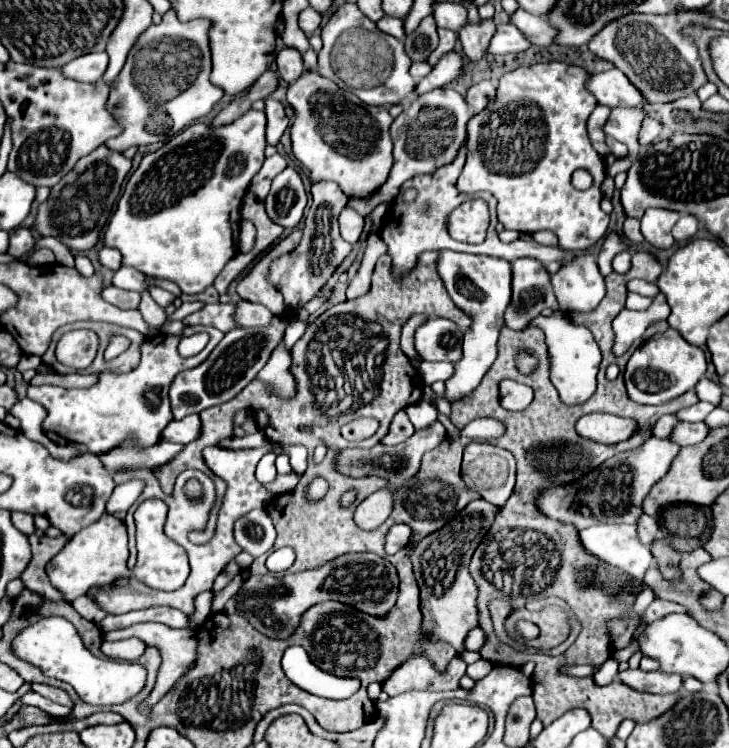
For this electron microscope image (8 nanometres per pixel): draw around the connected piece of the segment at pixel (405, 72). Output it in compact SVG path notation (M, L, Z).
M383 34L383 38L389 42L389 46L393 50L393 70L391 70L391 76L387 80L383 80L383 84L375 84L375 88L357 88L353 92L365 104L373 104L373 106L401 104L415 90L415 80L409 74L411 60L409 60L409 56L403 50L401 40L397 40L393 36L385 36L385 34Z

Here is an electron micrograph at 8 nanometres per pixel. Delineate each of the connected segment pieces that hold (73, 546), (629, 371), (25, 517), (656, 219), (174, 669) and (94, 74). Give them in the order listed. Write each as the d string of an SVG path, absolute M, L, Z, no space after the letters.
M103 514L95 524L83 528L77 532L71 542L65 544L65 548L47 564L47 576L53 582L55 588L59 588L69 602L83 596L87 588L95 584L111 584L111 580L119 580L123 576L129 576L127 558L127 530L121 520L117 520L111 514Z
M669 328L649 338L629 358L625 368L625 384L629 398L637 404L665 404L685 394L687 390L695 388L695 384L703 378L705 368L707 368L705 352L689 344L677 330Z
M13 512L11 514L15 528L19 528L23 534L31 536L35 532L35 524L33 524L33 516L31 514L21 514L21 512Z
M647 208L647 212L641 218L641 232L645 240L657 248L671 248L673 236L671 228L679 220L679 212L665 210L665 208Z
M147 622L147 624L133 624L129 628L123 628L123 630L115 630L115 632L105 632L103 634L105 640L125 640L125 638L139 638L143 640L147 646L153 646L159 650L161 654L161 666L159 666L157 674L157 682L155 682L155 688L153 692L149 694L149 698L145 700L143 704L143 712L149 712L149 706L159 702L173 686L175 682L195 664L197 660L197 636L195 632L191 630L173 630L173 628L167 628L163 624L155 624L155 622Z
M95 52L87 56L79 56L61 68L65 78L77 82L97 82L107 68L107 52Z

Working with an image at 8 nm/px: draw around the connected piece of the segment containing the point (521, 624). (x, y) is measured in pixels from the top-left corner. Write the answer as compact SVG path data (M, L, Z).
M519 621L517 624L517 629L524 640L532 640L539 634L538 627L528 621Z

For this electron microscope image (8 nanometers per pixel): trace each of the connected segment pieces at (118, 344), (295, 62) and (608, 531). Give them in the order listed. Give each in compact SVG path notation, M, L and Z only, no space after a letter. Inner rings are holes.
M113 336L111 338L111 344L107 346L107 350L105 350L105 356L111 356L111 358L115 358L119 352L123 352L123 350L127 350L129 348L129 340L127 338L123 338L123 336Z
M283 48L277 54L277 72L287 84L295 82L303 74L303 70L305 68L303 68L301 54L295 48Z
M597 524L597 526L581 530L579 538L581 538L581 544L585 546L587 552L599 556L605 564L615 566L615 568L635 576L637 580L643 580L647 568L653 564L653 554L649 548L645 548L639 542L635 526L629 526L629 524Z

